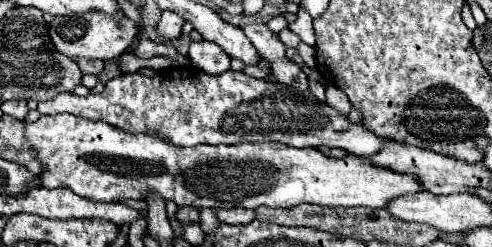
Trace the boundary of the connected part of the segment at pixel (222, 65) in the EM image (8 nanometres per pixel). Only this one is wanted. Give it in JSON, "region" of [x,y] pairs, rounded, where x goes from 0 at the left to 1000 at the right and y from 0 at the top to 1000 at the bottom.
{"region":[[[409,162],[409,170],[388,170],[384,186],[384,243],[392,251],[396,275],[413,283],[417,300],[449,300],[465,283],[465,219],[449,202],[441,178]]]}

